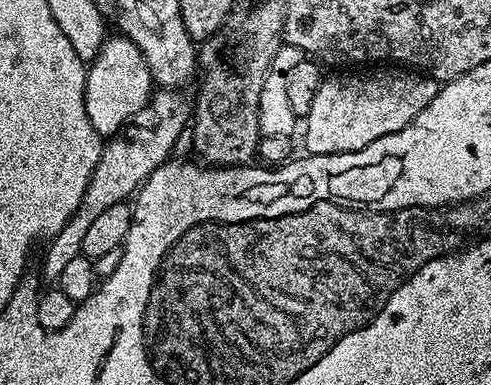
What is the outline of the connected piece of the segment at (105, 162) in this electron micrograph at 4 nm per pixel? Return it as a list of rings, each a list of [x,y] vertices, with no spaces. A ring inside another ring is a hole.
[[[174,89],[156,92],[149,102],[149,114],[151,113],[152,119],[155,120],[151,129],[147,125],[132,124],[122,135],[116,135],[104,144],[97,159],[97,167],[93,167],[93,175],[85,187],[85,195],[81,199],[79,209],[65,223],[65,227],[61,227],[61,231],[57,231],[57,235],[50,238],[48,245],[51,246],[43,257],[41,277],[44,282],[58,282],[62,268],[69,263],[69,260],[82,254],[89,223],[97,219],[101,211],[113,207],[113,203],[127,201],[146,181],[147,176],[172,156],[171,148],[174,147],[175,140],[182,135],[183,124],[186,121],[188,124],[193,113],[192,102],[186,101],[181,94],[182,92]]]

